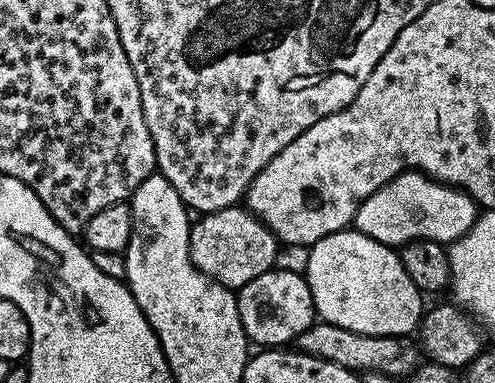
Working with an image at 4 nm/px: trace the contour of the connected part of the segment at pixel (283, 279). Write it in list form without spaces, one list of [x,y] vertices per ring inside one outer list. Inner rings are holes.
[[[274,268],[270,273],[257,275],[257,279],[253,279],[253,283],[249,283],[245,288],[238,290],[237,296],[241,323],[243,330],[247,332],[248,342],[255,344],[256,341],[259,347],[283,347],[294,342],[295,338],[301,335],[301,331],[308,329],[317,317],[306,276],[290,273],[287,270]]]

